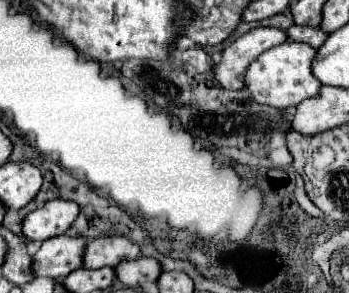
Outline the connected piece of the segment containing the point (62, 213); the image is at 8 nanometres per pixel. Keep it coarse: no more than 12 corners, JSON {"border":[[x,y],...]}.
{"border":[[50,200],[22,222],[28,240],[68,232],[78,218],[74,200]]}

